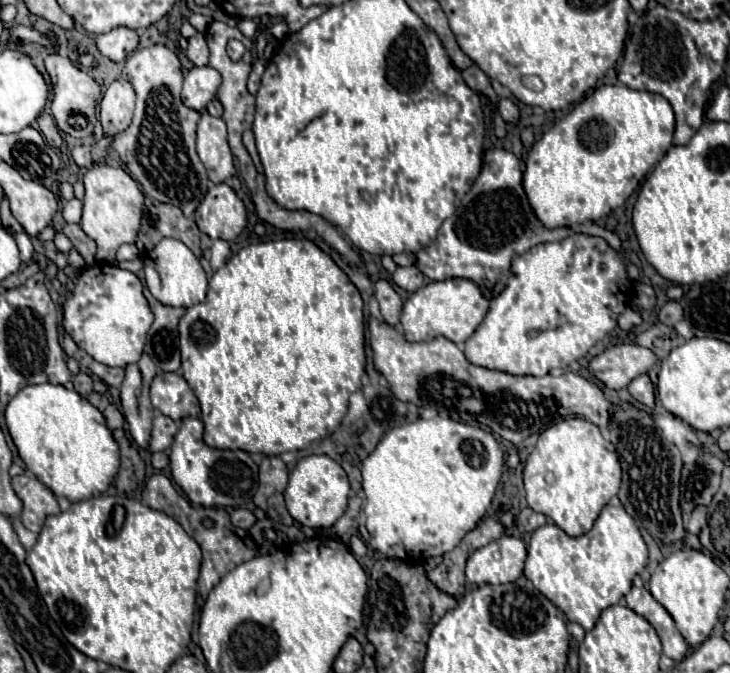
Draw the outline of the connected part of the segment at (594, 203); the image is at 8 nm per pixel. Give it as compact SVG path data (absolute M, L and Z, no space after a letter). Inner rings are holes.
M602 85L534 143L526 159L524 191L544 227L596 221L622 207L644 175L666 155L674 135L670 103L656 93Z

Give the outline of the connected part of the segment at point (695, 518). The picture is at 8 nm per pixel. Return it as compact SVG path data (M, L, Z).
M704 505L696 507L696 509L686 517L686 529L688 529L688 533L692 533L692 535L698 535L707 524L708 513Z

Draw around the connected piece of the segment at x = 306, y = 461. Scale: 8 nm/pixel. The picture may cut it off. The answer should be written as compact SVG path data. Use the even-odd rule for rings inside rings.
M310 455L300 459L296 469L290 473L284 499L290 515L302 525L332 527L348 507L348 493L350 493L350 483L346 471L328 455Z

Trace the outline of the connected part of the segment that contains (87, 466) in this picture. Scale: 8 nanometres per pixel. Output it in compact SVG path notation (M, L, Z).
M52 383L26 385L8 403L6 425L26 469L30 469L56 497L66 497L72 503L90 499L98 493L104 493L118 473L120 449L112 431L106 425L104 415L94 405L90 405L86 397L82 397L76 391L70 391L62 385L52 385Z

